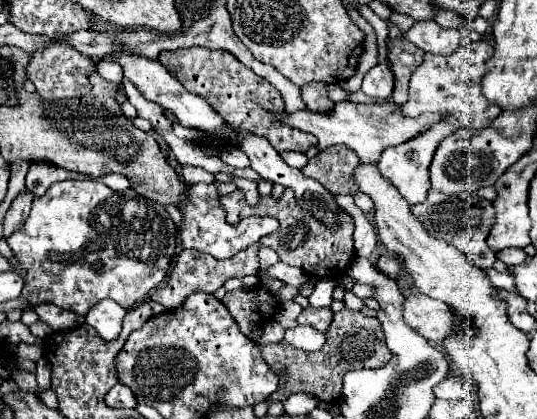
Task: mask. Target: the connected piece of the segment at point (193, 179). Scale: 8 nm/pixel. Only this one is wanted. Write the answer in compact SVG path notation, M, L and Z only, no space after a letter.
M184 165L182 167L182 179L186 185L196 185L196 183L212 183L214 175L208 173L202 167L194 167L194 165Z

